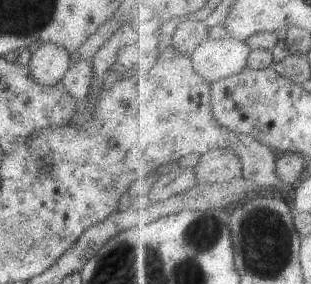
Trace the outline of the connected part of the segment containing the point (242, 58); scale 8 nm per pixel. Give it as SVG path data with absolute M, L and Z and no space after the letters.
M235 36L208 40L194 54L196 70L212 82L218 82L244 72L252 53L251 44Z

